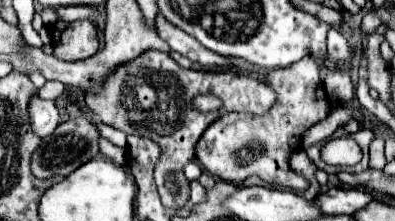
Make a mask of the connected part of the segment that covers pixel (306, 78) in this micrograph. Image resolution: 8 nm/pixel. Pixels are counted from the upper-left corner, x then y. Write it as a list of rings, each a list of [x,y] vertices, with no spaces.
[[[303,57],[301,61],[297,61],[297,63],[293,63],[285,69],[269,71],[269,85],[277,91],[277,103],[271,107],[271,111],[261,115],[261,117],[251,115],[251,113],[227,113],[227,115],[223,115],[221,121],[217,119],[201,135],[201,139],[197,143],[197,159],[211,175],[215,175],[223,181],[241,183],[247,177],[257,175],[267,185],[281,185],[281,187],[289,187],[289,189],[295,189],[295,191],[305,191],[309,187],[309,183],[301,175],[297,175],[289,169],[289,157],[291,157],[291,153],[301,149],[303,133],[329,115],[331,101],[327,99],[323,83],[319,79],[319,67],[317,67],[313,57]]]

